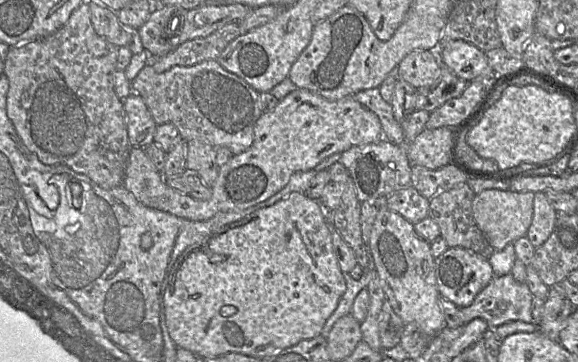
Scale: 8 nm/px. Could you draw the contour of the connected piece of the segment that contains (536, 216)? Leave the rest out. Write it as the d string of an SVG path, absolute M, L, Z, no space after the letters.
M544 192L534 194L533 218L527 231L527 238L538 248L549 238L553 231L557 211L550 205Z

